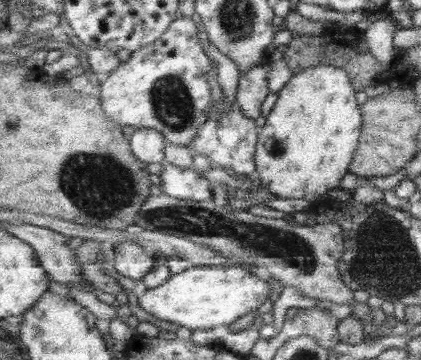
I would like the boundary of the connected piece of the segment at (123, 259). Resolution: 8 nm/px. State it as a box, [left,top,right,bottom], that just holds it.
[114,242,158,280]

